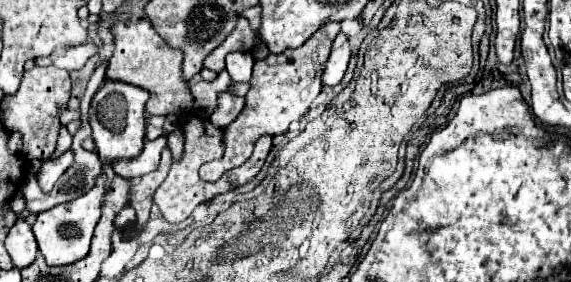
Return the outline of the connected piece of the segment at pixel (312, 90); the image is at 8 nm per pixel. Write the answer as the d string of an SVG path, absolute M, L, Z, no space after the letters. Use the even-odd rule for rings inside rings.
M325 23L301 47L287 49L285 53L269 53L265 59L255 61L251 89L245 95L247 97L245 109L225 129L225 147L227 147L225 155L219 161L205 163L201 167L201 179L217 181L225 171L243 165L251 157L253 145L263 133L267 133L267 135L285 133L293 121L299 121L309 111L313 99L323 89L323 83L321 83L323 67L327 65L327 55L331 53L331 43L335 41L335 35L339 31L341 31L339 23Z

